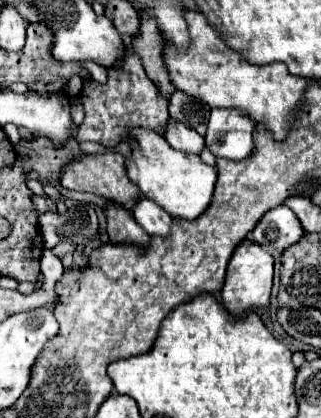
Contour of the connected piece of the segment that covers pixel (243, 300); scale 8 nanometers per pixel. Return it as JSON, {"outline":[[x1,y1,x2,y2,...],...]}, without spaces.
{"outline":[[245,239,237,245,237,249,233,251,233,257,229,261,225,285,221,289,223,305,227,307,229,313,233,313,237,317,245,315,251,307,265,307,265,305,269,305,271,283,273,283,273,257,263,247]]}

